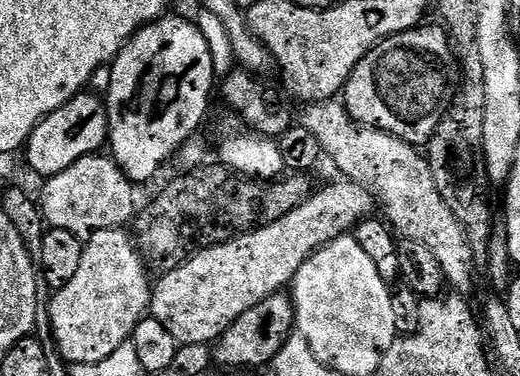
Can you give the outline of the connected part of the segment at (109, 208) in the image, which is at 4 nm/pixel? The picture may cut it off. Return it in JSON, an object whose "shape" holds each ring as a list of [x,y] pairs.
{"shape":[[[105,154],[80,157],[76,165],[68,165],[64,173],[51,175],[43,183],[46,184],[42,187],[40,206],[42,218],[50,227],[68,229],[68,233],[89,237],[98,231],[125,228],[135,218],[135,184],[118,168],[113,158]]]}

